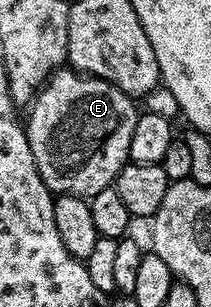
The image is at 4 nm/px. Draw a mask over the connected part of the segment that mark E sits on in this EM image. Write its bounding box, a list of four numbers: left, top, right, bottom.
[24,67,139,199]

